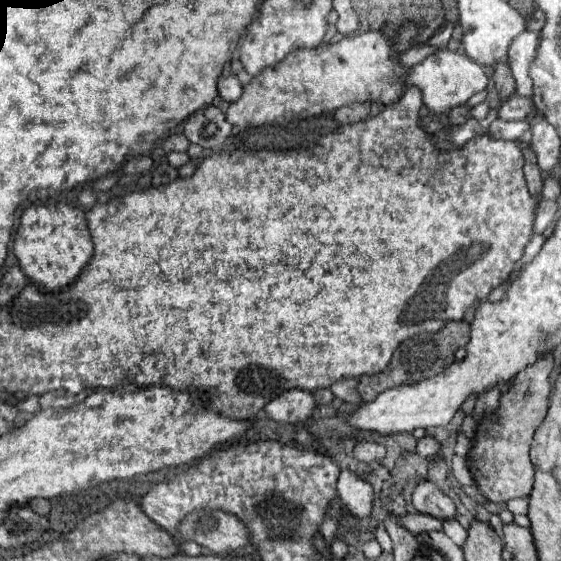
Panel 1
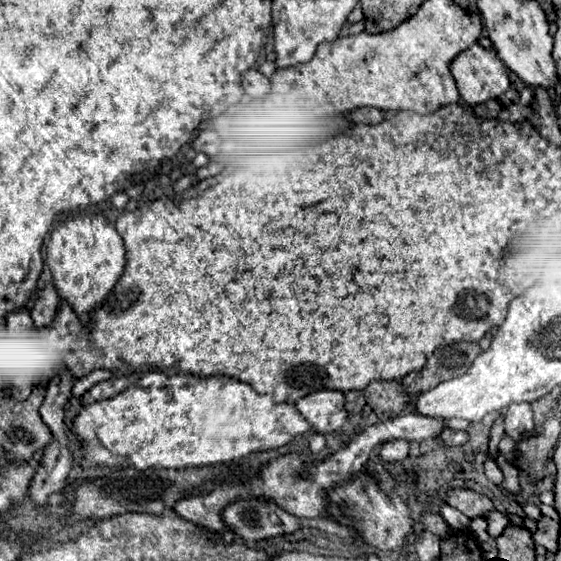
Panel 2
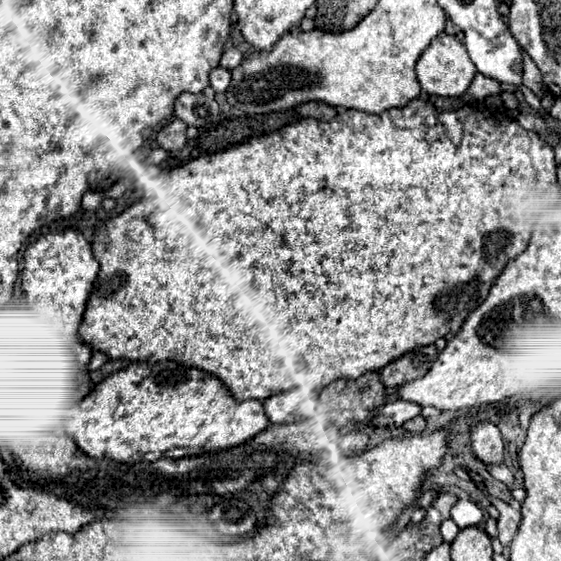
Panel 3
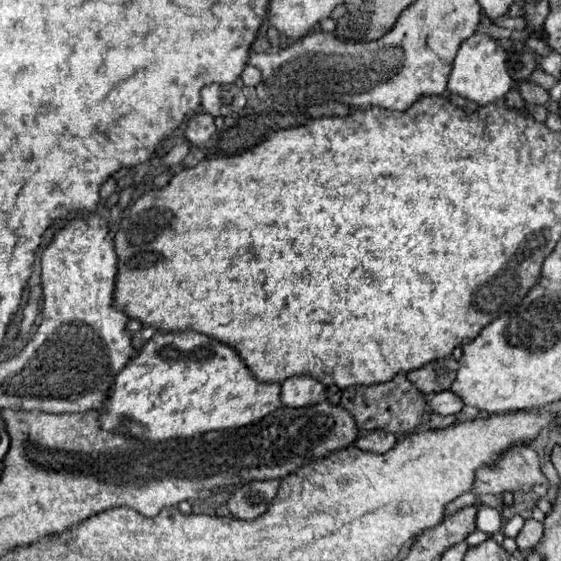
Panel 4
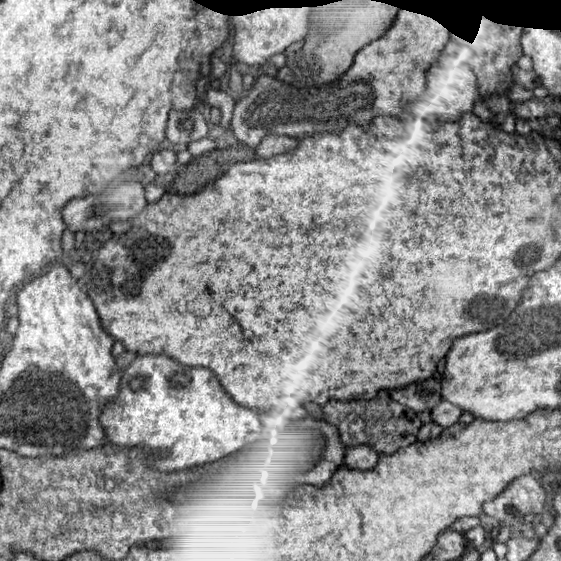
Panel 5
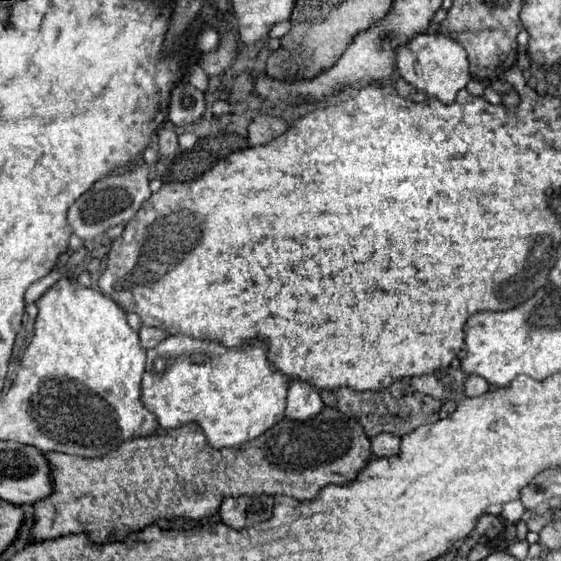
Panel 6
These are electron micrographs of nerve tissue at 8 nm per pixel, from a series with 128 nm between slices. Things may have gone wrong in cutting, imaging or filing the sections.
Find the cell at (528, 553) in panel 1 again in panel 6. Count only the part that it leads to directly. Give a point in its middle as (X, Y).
(556, 536)

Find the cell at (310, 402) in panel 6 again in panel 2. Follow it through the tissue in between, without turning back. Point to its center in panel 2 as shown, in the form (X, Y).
(326, 410)

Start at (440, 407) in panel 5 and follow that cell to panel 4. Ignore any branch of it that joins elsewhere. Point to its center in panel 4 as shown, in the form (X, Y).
(444, 403)

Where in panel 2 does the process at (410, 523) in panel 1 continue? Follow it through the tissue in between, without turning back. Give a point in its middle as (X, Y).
(479, 526)

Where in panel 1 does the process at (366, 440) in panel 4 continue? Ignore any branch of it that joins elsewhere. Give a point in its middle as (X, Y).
(366, 451)

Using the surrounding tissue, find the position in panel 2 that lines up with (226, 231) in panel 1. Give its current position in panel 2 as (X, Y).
(258, 231)

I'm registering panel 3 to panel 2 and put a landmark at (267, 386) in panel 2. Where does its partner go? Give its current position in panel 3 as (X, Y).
(236, 391)

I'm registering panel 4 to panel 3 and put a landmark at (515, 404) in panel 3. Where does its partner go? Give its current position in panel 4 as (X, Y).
(534, 413)

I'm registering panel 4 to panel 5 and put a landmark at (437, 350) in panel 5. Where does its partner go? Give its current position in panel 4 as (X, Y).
(459, 331)

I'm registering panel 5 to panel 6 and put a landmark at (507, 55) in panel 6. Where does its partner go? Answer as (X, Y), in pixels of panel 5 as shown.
(513, 73)

